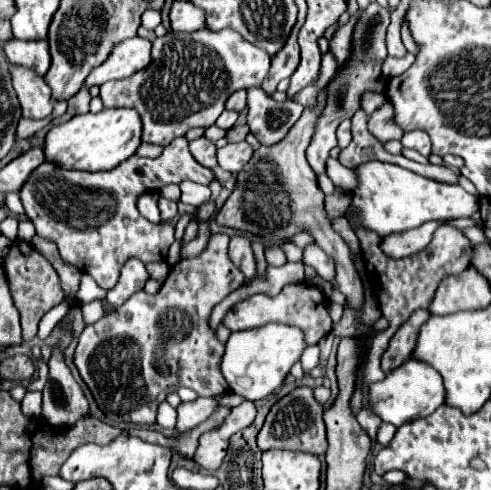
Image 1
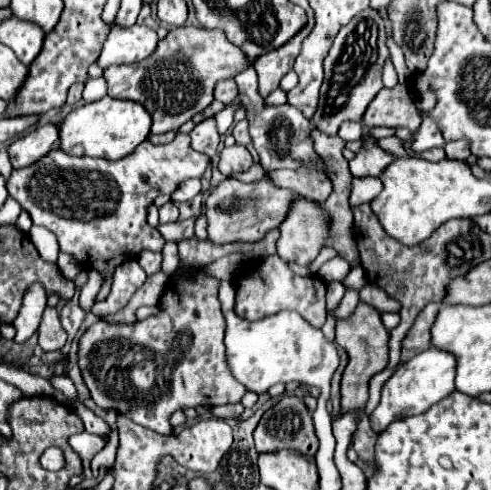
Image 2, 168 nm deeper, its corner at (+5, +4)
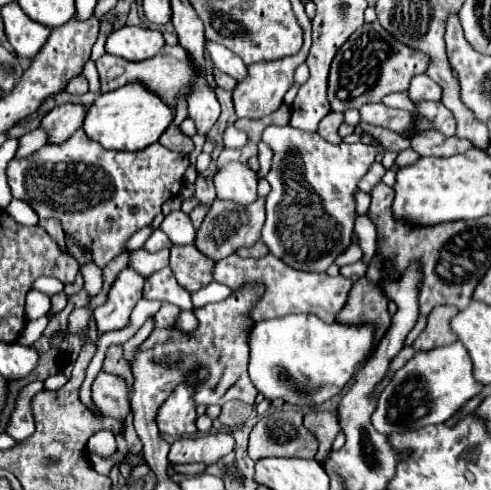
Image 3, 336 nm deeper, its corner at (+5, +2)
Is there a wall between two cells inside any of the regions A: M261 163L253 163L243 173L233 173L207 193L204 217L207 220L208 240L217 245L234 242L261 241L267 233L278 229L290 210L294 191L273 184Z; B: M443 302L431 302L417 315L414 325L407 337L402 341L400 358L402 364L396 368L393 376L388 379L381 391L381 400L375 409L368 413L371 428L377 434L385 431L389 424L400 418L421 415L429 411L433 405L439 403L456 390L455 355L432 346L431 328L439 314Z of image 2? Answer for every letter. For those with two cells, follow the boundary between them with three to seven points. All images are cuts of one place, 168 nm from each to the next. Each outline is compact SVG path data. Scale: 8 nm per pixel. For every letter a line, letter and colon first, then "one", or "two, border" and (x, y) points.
A: two, border (266, 175), (252, 182), (230, 178)
B: two, border (432, 346), (417, 354), (402, 362)

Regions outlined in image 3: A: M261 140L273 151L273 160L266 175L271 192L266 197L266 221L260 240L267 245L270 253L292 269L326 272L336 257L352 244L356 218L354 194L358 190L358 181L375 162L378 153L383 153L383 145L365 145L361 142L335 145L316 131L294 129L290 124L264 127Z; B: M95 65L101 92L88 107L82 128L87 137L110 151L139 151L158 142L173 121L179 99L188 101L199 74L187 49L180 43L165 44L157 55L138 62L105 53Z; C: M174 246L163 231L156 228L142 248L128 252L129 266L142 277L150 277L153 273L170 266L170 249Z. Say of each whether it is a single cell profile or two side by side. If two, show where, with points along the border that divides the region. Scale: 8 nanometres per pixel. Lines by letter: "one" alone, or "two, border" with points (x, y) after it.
A: one
B: two, border (101, 92), (138, 82), (174, 110)
C: two, border (142, 248), (149, 251), (155, 251), (163, 247), (169, 249)

